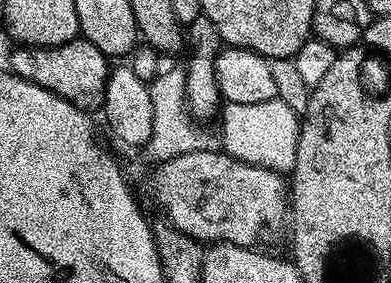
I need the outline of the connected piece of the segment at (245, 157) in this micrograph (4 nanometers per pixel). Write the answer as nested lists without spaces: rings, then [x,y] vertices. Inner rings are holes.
[[[277,98],[268,102],[223,103],[220,108],[221,120],[220,148],[227,156],[248,162],[252,166],[260,166],[264,170],[293,173],[300,118],[294,113],[292,106],[287,106]]]

